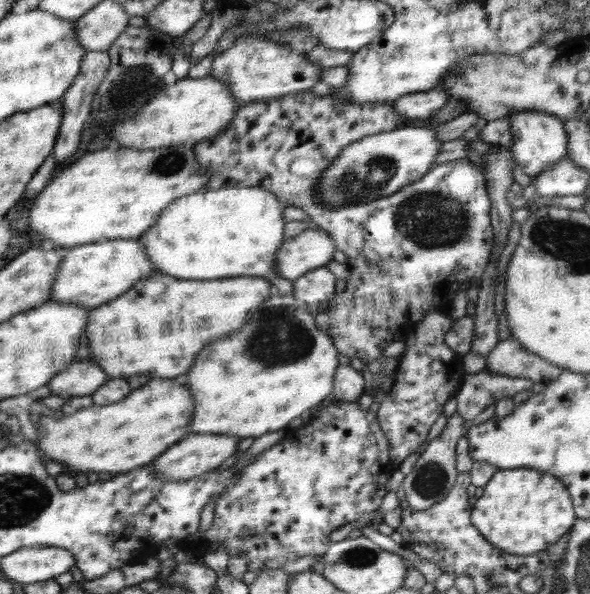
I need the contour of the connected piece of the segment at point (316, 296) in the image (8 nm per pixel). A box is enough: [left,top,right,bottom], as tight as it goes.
[292,266,336,303]

